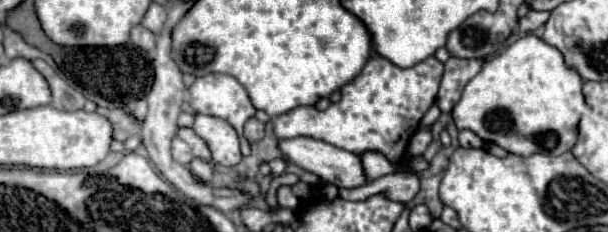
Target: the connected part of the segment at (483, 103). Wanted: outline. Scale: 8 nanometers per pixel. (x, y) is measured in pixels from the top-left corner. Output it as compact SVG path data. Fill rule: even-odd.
M527 34L483 62L483 68L467 82L461 100L455 104L453 118L459 130L463 128L473 130L481 140L499 144L507 152L519 156L531 154L561 156L563 152L575 146L579 120L587 112L581 86L583 86L581 76L577 74L577 70L565 64L563 54L555 46L549 46L535 34ZM547 132L555 134L557 138L547 138Z

